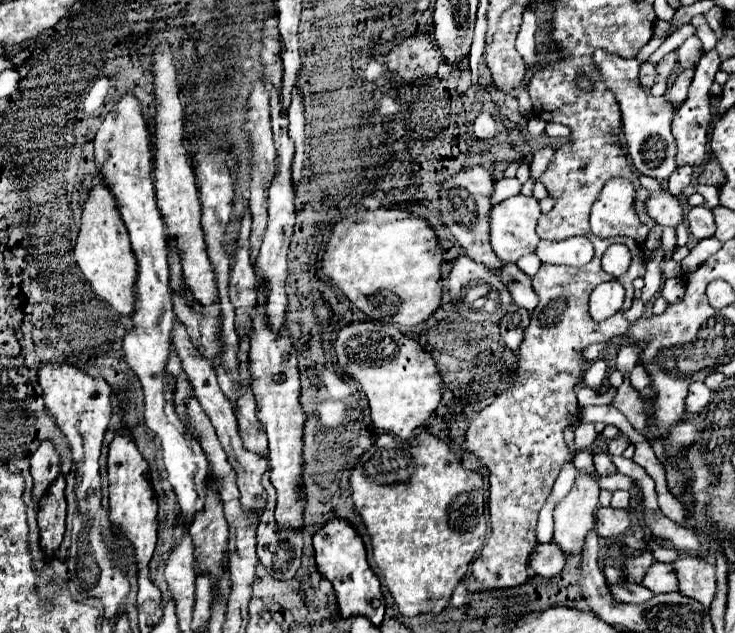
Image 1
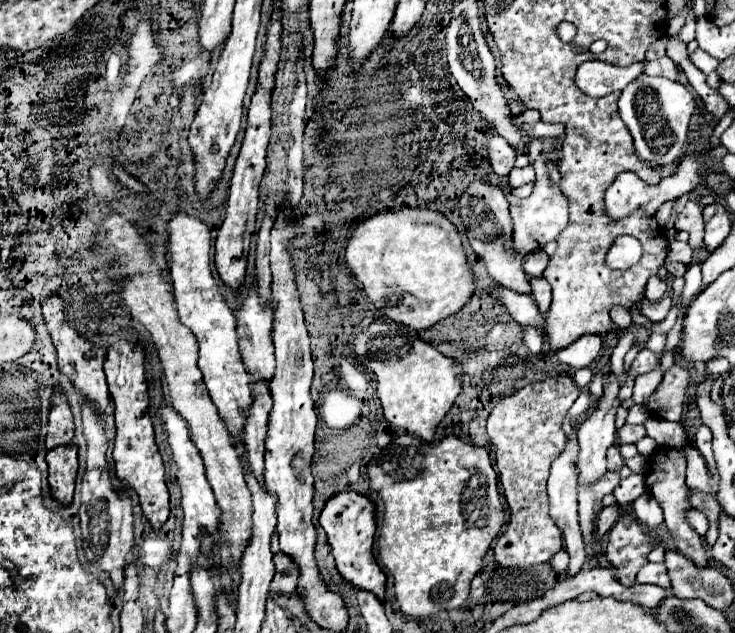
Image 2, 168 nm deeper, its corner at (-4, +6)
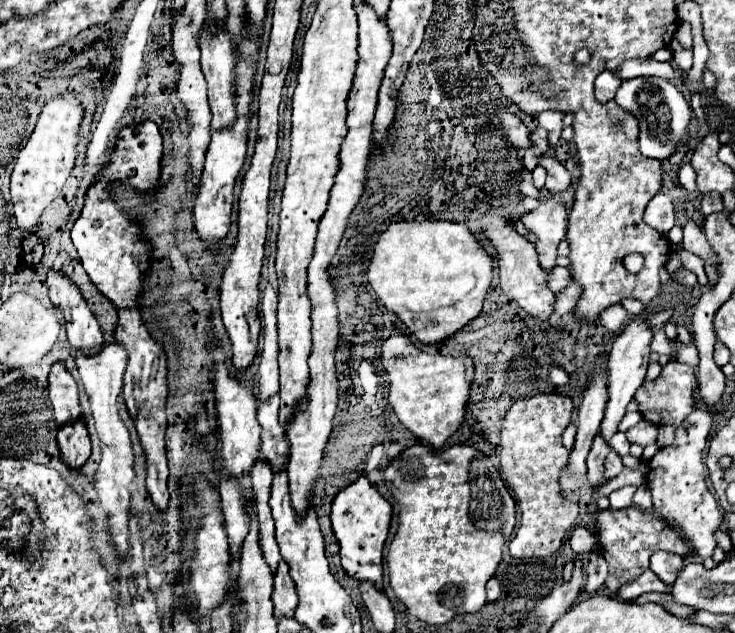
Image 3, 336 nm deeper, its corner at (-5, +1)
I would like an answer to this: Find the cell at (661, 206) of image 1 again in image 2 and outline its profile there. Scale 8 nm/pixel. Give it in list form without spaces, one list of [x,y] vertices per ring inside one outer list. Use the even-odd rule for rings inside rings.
[[[688,200],[682,212],[676,216],[676,230],[686,230],[690,234],[690,246],[694,252],[702,248],[702,236],[704,236],[704,222],[702,222],[702,206],[694,200]]]

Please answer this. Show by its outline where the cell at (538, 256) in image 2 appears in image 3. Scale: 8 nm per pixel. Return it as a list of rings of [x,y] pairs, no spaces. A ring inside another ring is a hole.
[[[555,267],[555,271],[549,275],[549,289],[553,293],[563,291],[571,283],[571,273],[565,267]]]

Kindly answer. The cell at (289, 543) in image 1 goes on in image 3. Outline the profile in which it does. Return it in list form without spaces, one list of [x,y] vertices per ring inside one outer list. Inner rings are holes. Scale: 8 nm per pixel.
[[[281,561],[279,571],[275,575],[275,591],[273,591],[273,603],[275,603],[275,617],[293,617],[297,609],[297,591],[293,585],[293,579],[289,577],[289,567],[285,561]]]

